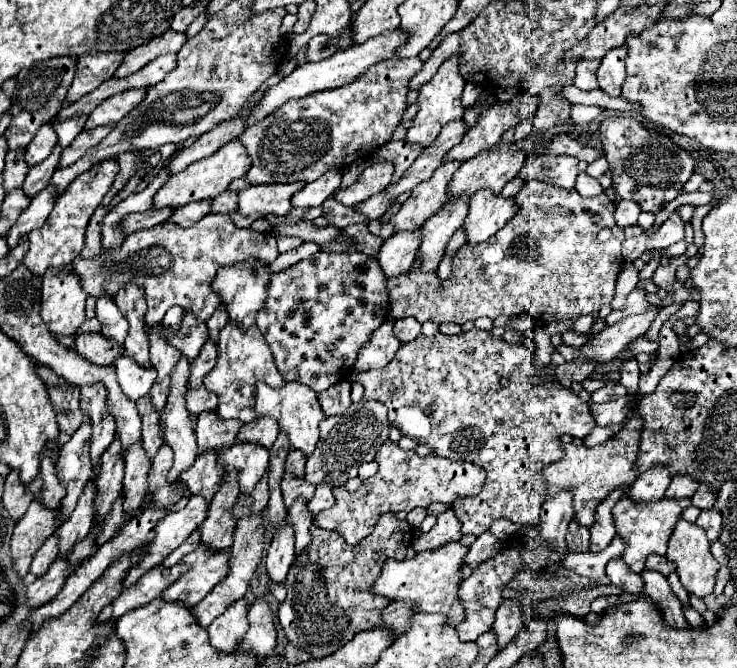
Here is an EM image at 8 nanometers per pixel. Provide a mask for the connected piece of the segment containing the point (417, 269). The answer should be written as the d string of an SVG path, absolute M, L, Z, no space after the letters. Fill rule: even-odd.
M529 180L521 186L517 200L523 204L521 210L489 240L477 246L461 246L451 264L451 276L439 284L439 288L429 290L427 278L435 278L435 272L425 272L419 260L413 262L411 270L403 276L389 278L389 314L391 318L415 316L419 322L455 322L463 324L467 320L477 320L487 316L495 320L497 316L517 316L527 312L535 320L543 322L563 322L577 320L579 316L597 316L603 304L609 304L615 296L615 282L621 272L621 244L625 240L623 228L617 226L613 218L613 202L601 194L593 198L583 198L575 188L565 190L539 180ZM609 230L609 240L599 240L599 232Z

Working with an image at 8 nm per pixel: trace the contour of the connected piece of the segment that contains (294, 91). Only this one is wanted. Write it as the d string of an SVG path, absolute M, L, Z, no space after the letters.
M395 28L391 32L385 32L385 34L379 34L377 38L371 38L367 40L365 44L359 44L359 46L351 46L351 48L345 48L345 50L339 50L337 54L333 54L331 58L327 60L321 60L321 62L307 62L303 66L299 66L293 74L285 76L279 84L271 86L263 100L259 102L259 106L255 108L253 116L249 118L247 126L255 124L255 120L259 118L265 118L267 114L275 112L275 108L281 108L287 100L291 98L303 98L307 94L313 94L313 92L319 92L319 90L331 90L331 88L339 88L339 86L345 86L353 80L357 80L361 74L365 74L373 64L379 64L383 60L391 60L397 52L399 46L403 46L407 42L407 32L403 28Z

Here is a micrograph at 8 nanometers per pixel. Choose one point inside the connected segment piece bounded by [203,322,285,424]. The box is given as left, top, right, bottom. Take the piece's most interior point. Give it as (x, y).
(244, 359)

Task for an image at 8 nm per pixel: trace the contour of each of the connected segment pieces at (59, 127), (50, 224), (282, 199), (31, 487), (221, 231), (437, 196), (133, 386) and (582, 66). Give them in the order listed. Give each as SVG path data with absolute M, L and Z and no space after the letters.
M85 114L67 118L67 120L57 120L57 118L53 120L53 128L55 128L55 132L57 132L57 136L59 136L59 144L61 144L63 148L67 148L67 146L75 140L75 136L83 130L85 120L87 120Z
M115 158L101 160L101 162L93 164L87 172L79 174L71 182L71 186L63 194L59 194L59 198L55 202L55 208L49 214L47 222L39 230L33 230L29 234L29 252L25 254L23 264L35 276L43 276L49 268L63 268L79 256L79 252L85 246L87 224L89 224L93 212L97 210L97 206L101 204L103 196L107 194L107 190L111 188L117 172L119 172L119 164L117 164Z
M305 182L249 186L239 192L239 212L243 216L251 212L271 212L275 216L287 216L291 210L291 196L303 186Z
M49 448L43 450L41 474L37 480L27 484L27 490L31 494L35 494L35 498L41 500L47 508L59 506L63 500L63 494L65 494L65 486L59 482L57 472L55 472L55 464L57 464L57 454Z
M209 214L191 228L181 228L173 222L165 222L149 230L139 230L129 234L119 250L101 252L93 260L77 258L73 268L81 276L83 290L95 298L99 298L99 294L115 296L119 286L129 282L143 286L147 294L145 320L149 326L157 326L161 324L165 312L175 304L185 312L191 310L203 322L209 320L221 304L221 298L211 288L215 272L221 266L241 262L249 256L255 256L263 262L273 262L279 256L275 236L271 232L237 228L229 214Z
M445 162L437 168L437 172L423 184L419 184L411 196L405 200L401 210L391 216L391 222L395 224L395 232L399 230L413 230L415 226L421 226L443 202L447 200L449 182L455 174L455 170L461 166L461 162Z
M129 356L119 358L119 362L115 362L115 368L117 368L117 380L119 380L123 392L131 400L139 400L141 396L149 394L153 382L157 378L157 370L153 366L145 368Z
M579 60L577 62L577 76L575 76L575 86L579 90L591 90L597 88L597 78L595 72L599 68L599 60Z

